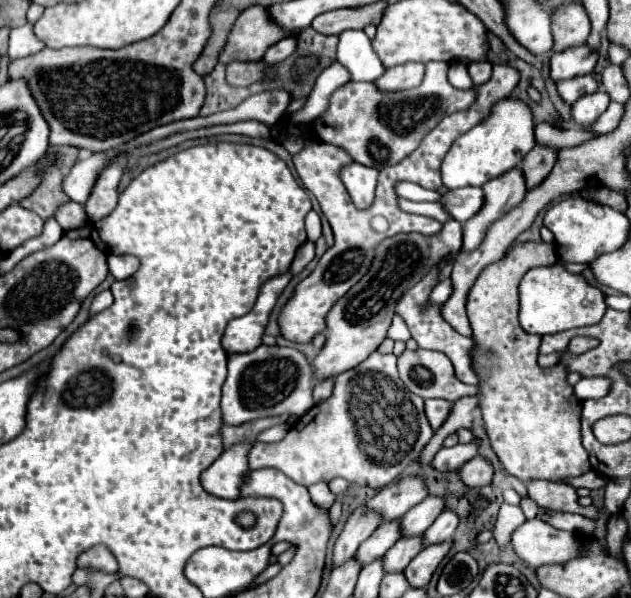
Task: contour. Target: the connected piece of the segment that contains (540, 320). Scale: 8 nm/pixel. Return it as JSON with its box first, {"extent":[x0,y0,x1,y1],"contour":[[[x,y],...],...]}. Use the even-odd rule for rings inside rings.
{"extent":[519,263,607,335],"contour":[[[559,263],[527,271],[519,285],[519,299],[521,299],[519,323],[527,333],[533,335],[547,335],[575,327],[595,325],[603,319],[607,309],[603,293],[599,289],[591,287],[581,275],[565,271]]]}

